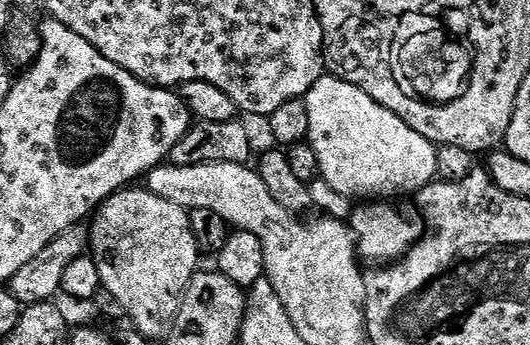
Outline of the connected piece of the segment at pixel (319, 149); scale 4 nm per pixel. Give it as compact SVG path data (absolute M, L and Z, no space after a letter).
M322 76L306 92L307 124L309 125L309 145L315 148L315 156L319 156L321 178L330 184L335 192L345 198L359 202L395 200L397 196L416 195L430 182L438 177L438 147L428 142L419 132L415 132L395 112L383 108L367 92L363 92L355 84L344 82L342 78Z

